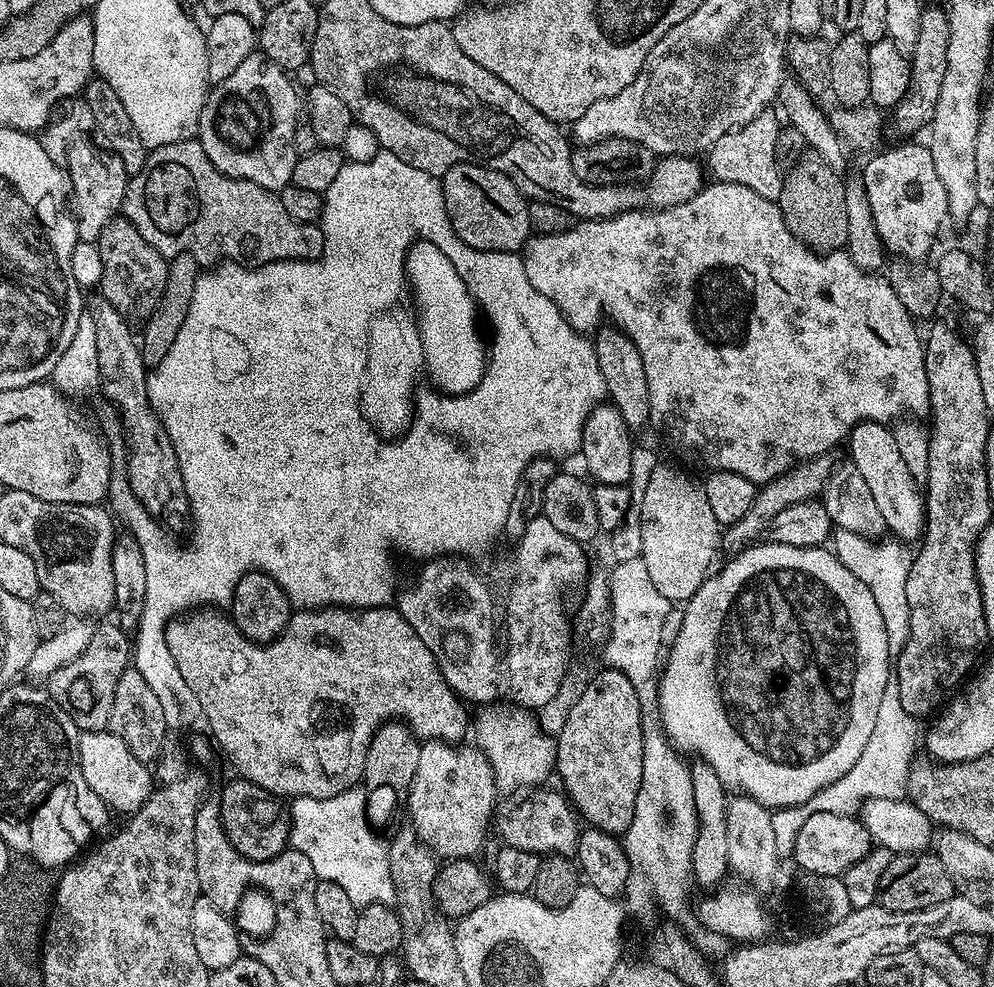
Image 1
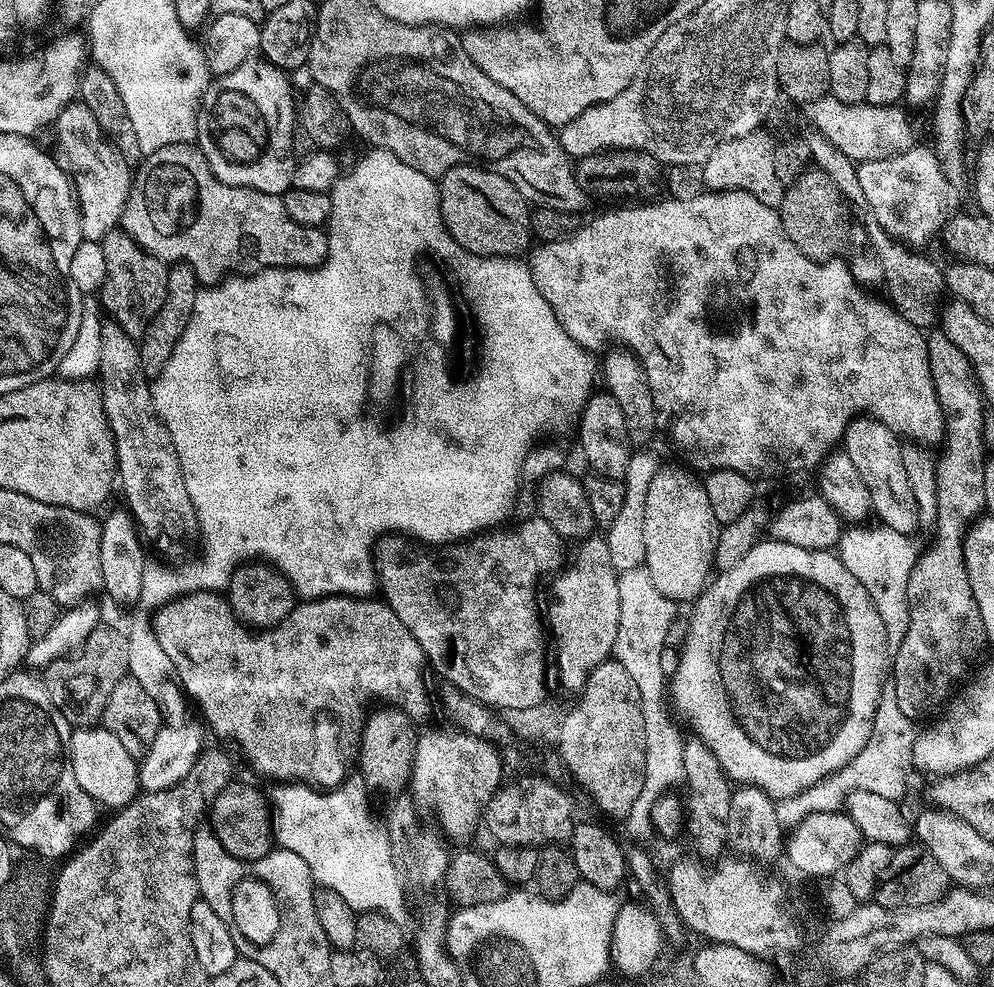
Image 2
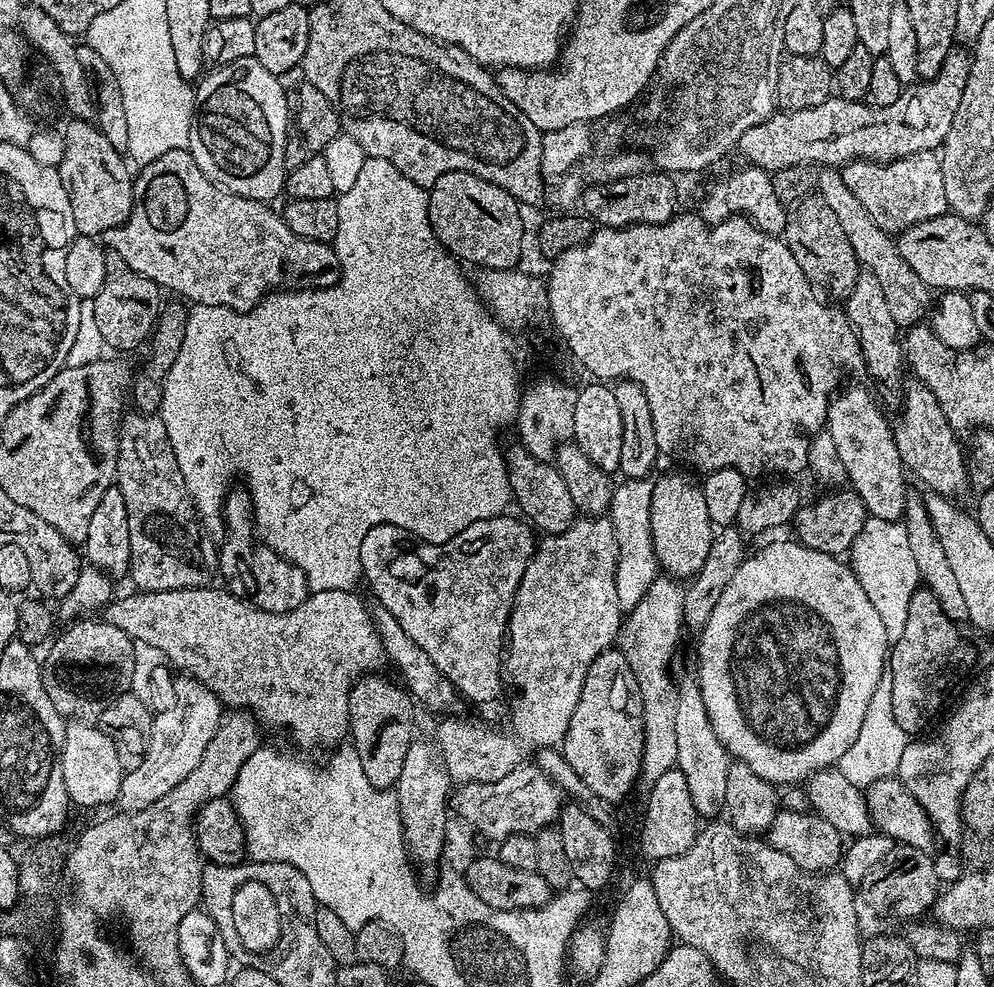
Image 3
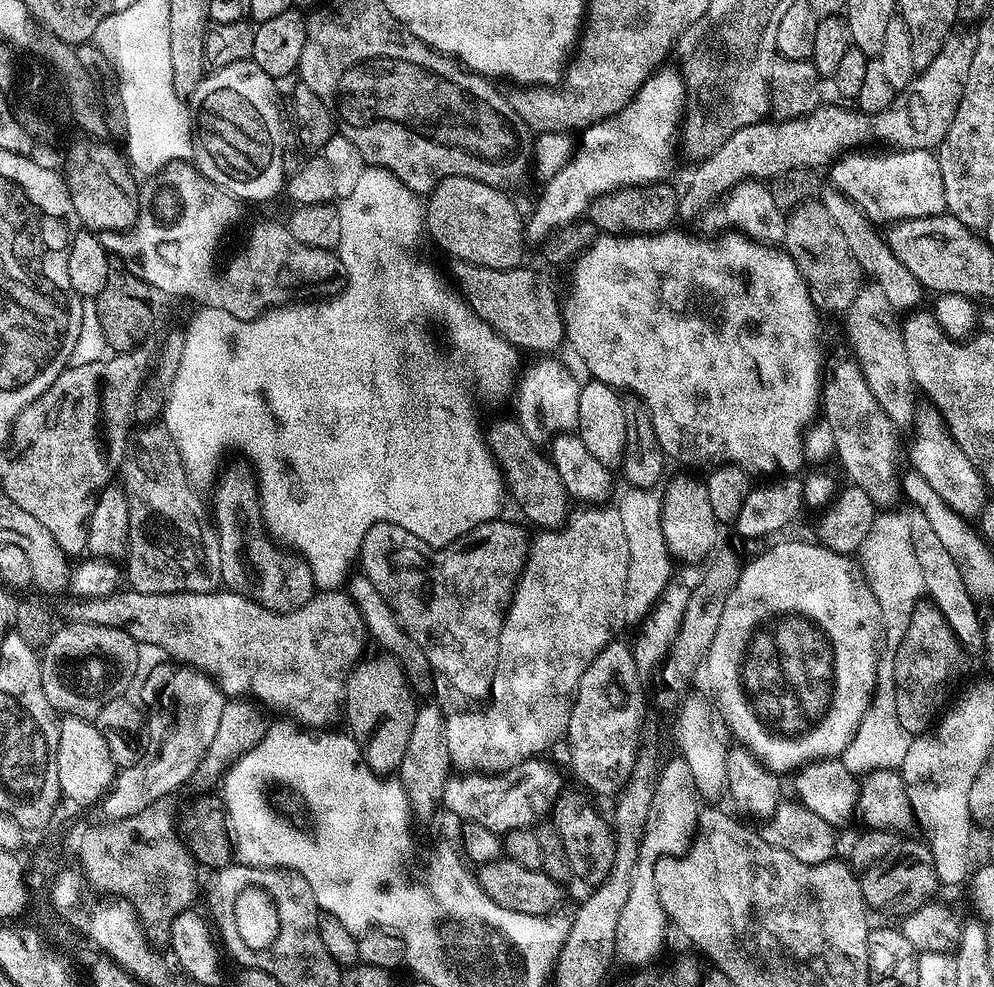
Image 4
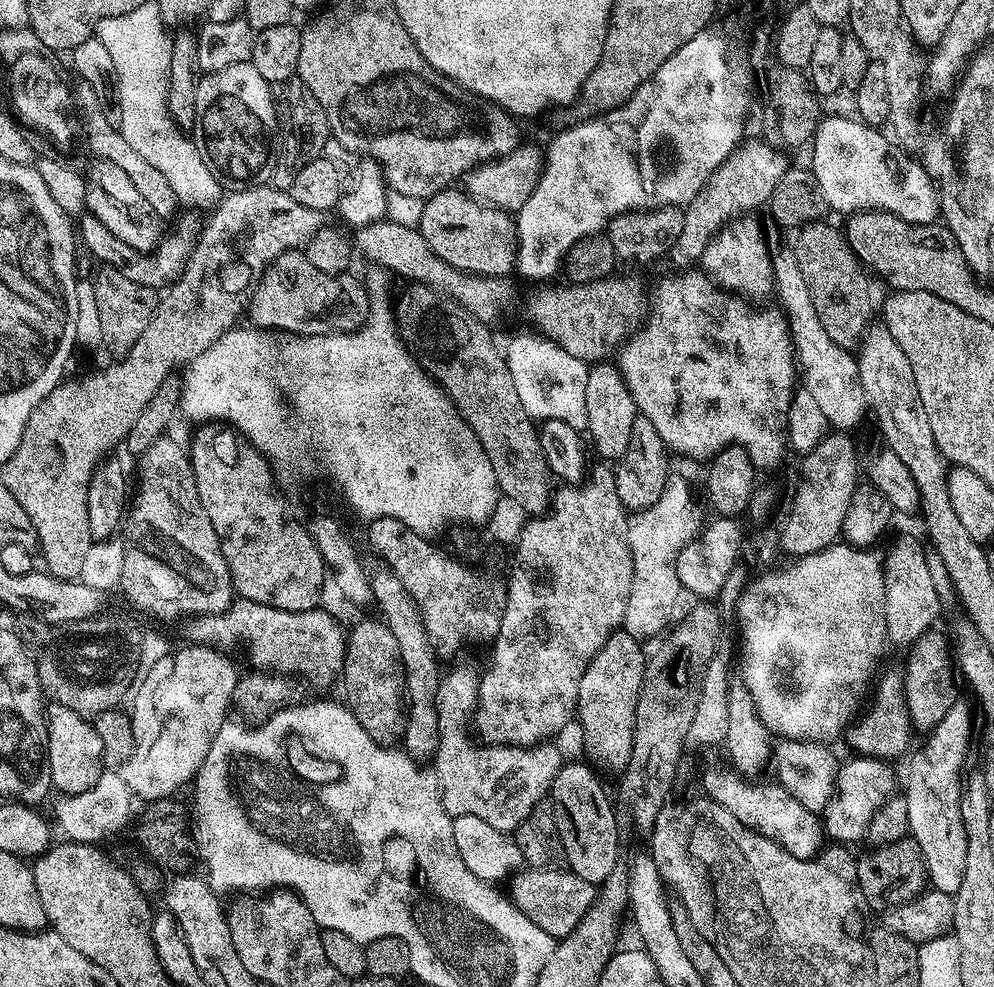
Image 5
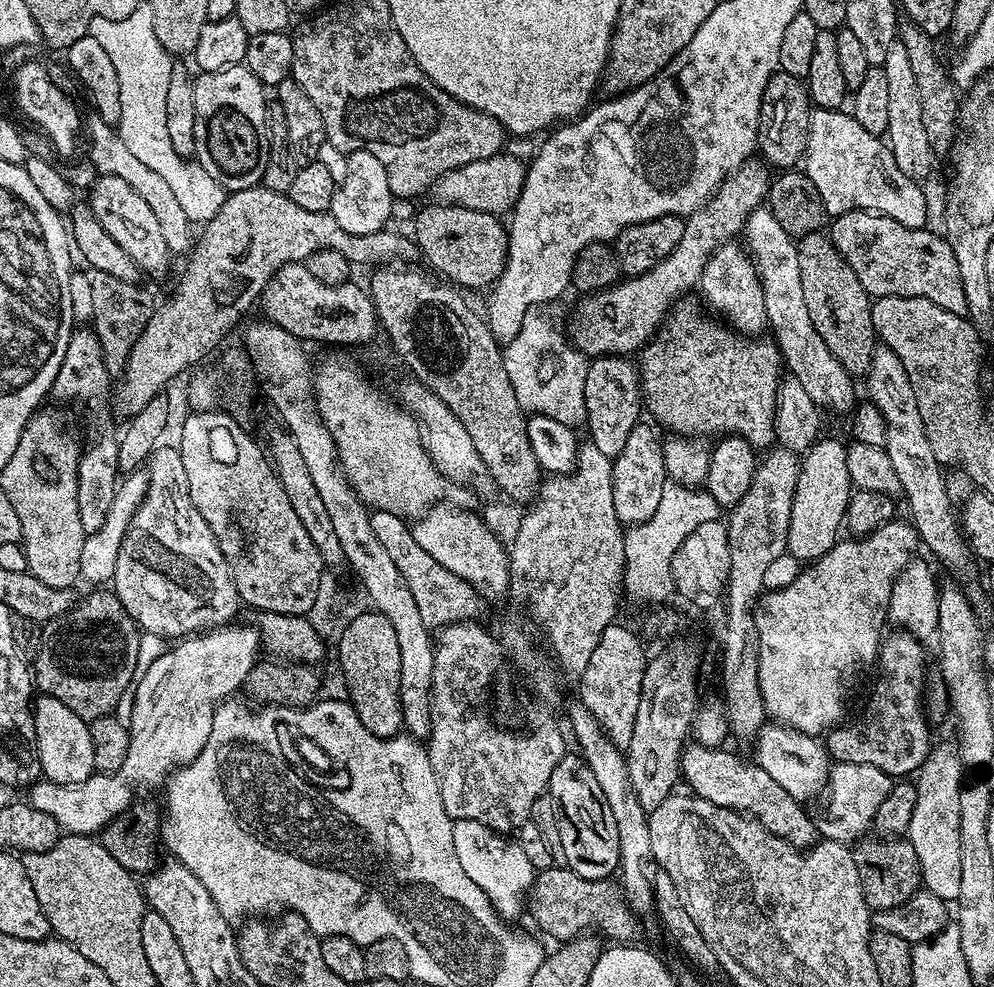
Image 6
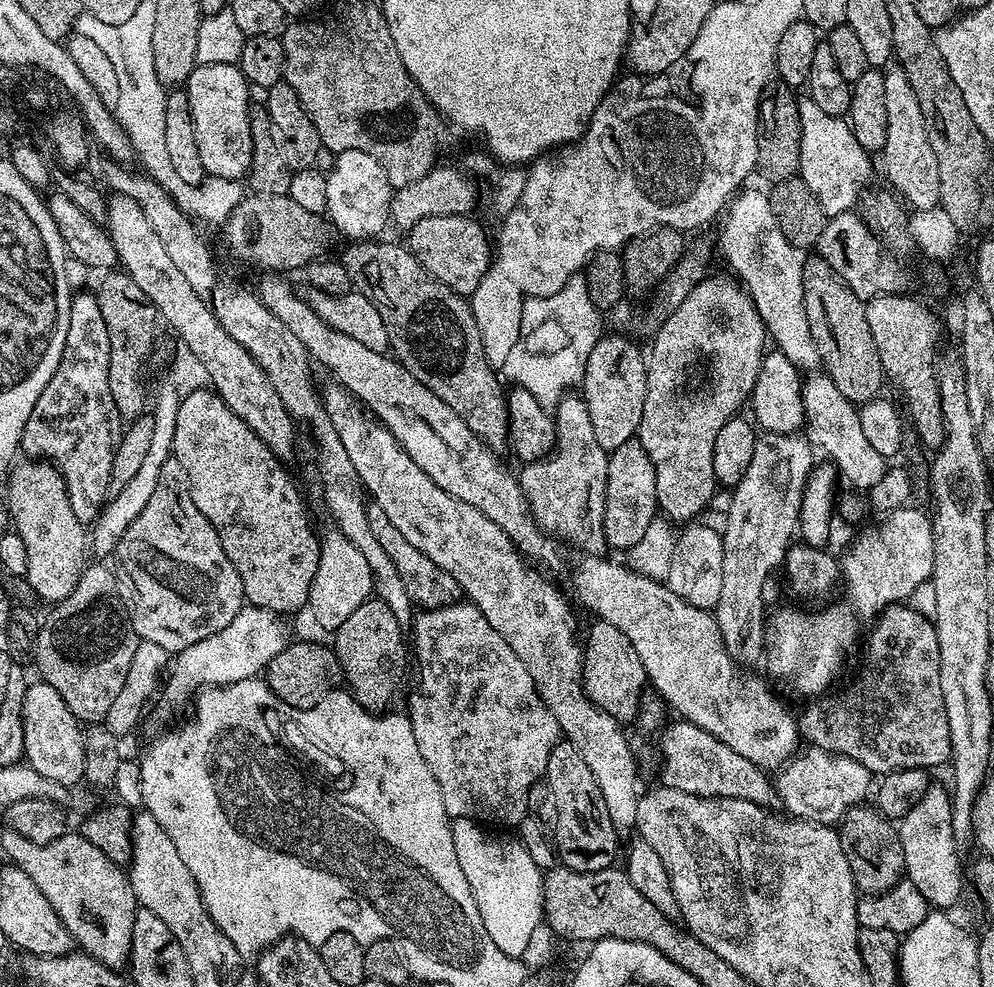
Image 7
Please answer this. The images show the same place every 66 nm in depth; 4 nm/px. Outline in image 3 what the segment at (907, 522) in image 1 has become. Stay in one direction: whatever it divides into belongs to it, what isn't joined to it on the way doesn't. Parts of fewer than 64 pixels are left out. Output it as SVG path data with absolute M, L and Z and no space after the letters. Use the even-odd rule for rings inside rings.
M843 388L833 395L828 405L826 433L833 439L834 450L845 466L847 483L863 500L868 516L900 520L910 492L904 489L906 469L900 461L893 425L890 420L888 424L883 410L866 389Z

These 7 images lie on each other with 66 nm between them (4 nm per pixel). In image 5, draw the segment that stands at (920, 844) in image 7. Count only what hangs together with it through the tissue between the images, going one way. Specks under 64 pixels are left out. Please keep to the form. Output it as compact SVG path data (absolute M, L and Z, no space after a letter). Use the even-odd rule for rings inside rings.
M958 702L935 730L927 733L925 740L928 741L916 753L911 753L912 761L908 764L908 789L903 793L910 810L908 830L922 850L928 884L935 891L955 894L958 886L962 886L962 874L966 874L966 830L962 824L960 795L964 763L972 744L971 710L964 702Z

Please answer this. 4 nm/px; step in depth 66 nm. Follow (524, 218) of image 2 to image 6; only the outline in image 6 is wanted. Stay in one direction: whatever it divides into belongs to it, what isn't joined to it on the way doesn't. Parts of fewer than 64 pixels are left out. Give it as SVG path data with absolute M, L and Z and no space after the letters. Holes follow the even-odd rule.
M431 203L416 216L414 243L419 255L434 272L442 272L447 281L461 289L487 289L495 284L508 257L508 230L505 221L500 221L503 219L491 212L470 210L457 204Z

